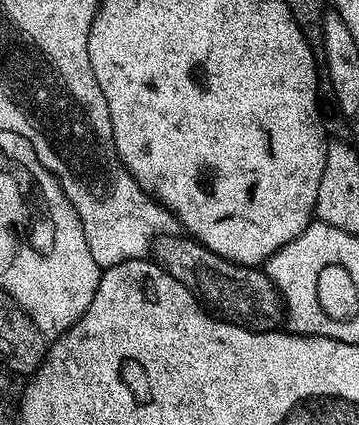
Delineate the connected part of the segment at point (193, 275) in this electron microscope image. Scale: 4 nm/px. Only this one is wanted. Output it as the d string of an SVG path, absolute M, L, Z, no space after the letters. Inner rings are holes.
M168 236L160 238L153 247L154 261L173 280L185 284L194 298L199 299L208 311L218 317L243 326L246 330L271 332L281 322L281 295L262 269L241 266L227 258L217 256L189 236Z

